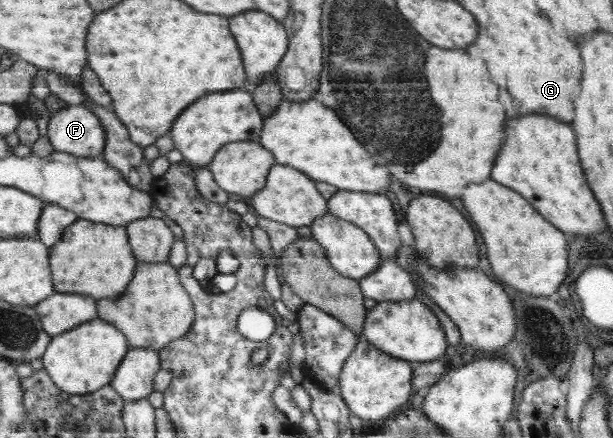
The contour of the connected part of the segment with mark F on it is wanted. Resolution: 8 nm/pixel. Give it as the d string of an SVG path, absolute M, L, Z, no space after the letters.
M68 105L51 120L49 134L55 151L78 157L102 157L107 135L99 115L85 105Z

